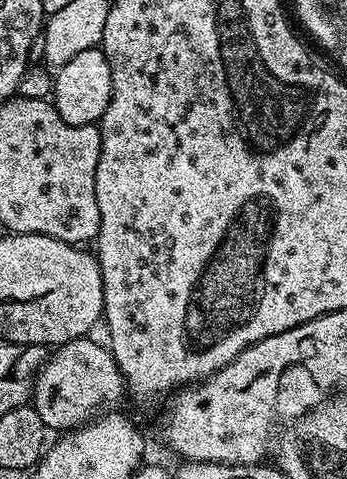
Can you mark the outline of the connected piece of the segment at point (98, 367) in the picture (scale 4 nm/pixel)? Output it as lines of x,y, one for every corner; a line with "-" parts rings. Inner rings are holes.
81,338
57,347
45,360
36,375
36,385
32,388
30,404
38,410
38,418
42,418
45,429
52,431
53,428
56,434
63,434
95,420
109,406
116,406
123,396
126,396
124,376
118,370
111,351
105,345
103,348
102,345
95,344
92,338

